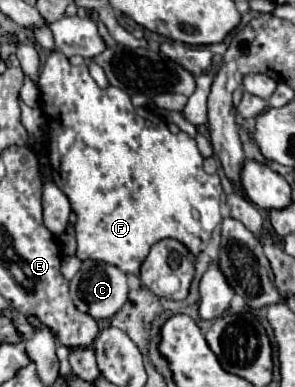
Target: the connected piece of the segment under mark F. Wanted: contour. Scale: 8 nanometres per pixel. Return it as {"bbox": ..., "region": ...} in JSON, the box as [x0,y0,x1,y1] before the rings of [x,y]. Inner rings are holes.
{"bbox":[40,52,222,276],"region":[[[52,52],[40,72],[40,96],[42,96],[42,112],[46,116],[46,126],[44,126],[44,140],[42,140],[42,152],[44,156],[50,160],[50,174],[52,174],[52,180],[54,184],[66,194],[66,198],[70,200],[70,208],[72,212],[78,216],[78,222],[76,222],[76,238],[78,238],[78,252],[76,256],[80,260],[96,260],[96,262],[106,262],[106,264],[114,264],[116,268],[120,268],[122,272],[126,274],[134,274],[138,276],[140,274],[140,266],[142,266],[142,260],[148,256],[148,250],[152,248],[154,242],[162,240],[162,238],[174,238],[174,240],[180,240],[192,254],[200,254],[212,234],[212,230],[222,222],[222,214],[220,214],[220,198],[222,198],[222,184],[220,184],[220,176],[218,174],[206,174],[204,168],[202,168],[202,154],[196,146],[196,142],[184,134],[184,132],[178,132],[178,134],[172,134],[166,126],[166,122],[154,114],[154,112],[148,112],[148,110],[142,110],[138,114],[138,110],[132,106],[130,102],[130,96],[126,90],[118,88],[118,86],[106,86],[106,88],[100,88],[94,78],[90,76],[88,72],[88,66],[86,64],[80,64],[80,66],[74,66],[70,64],[70,60],[62,54],[62,52]]]}

